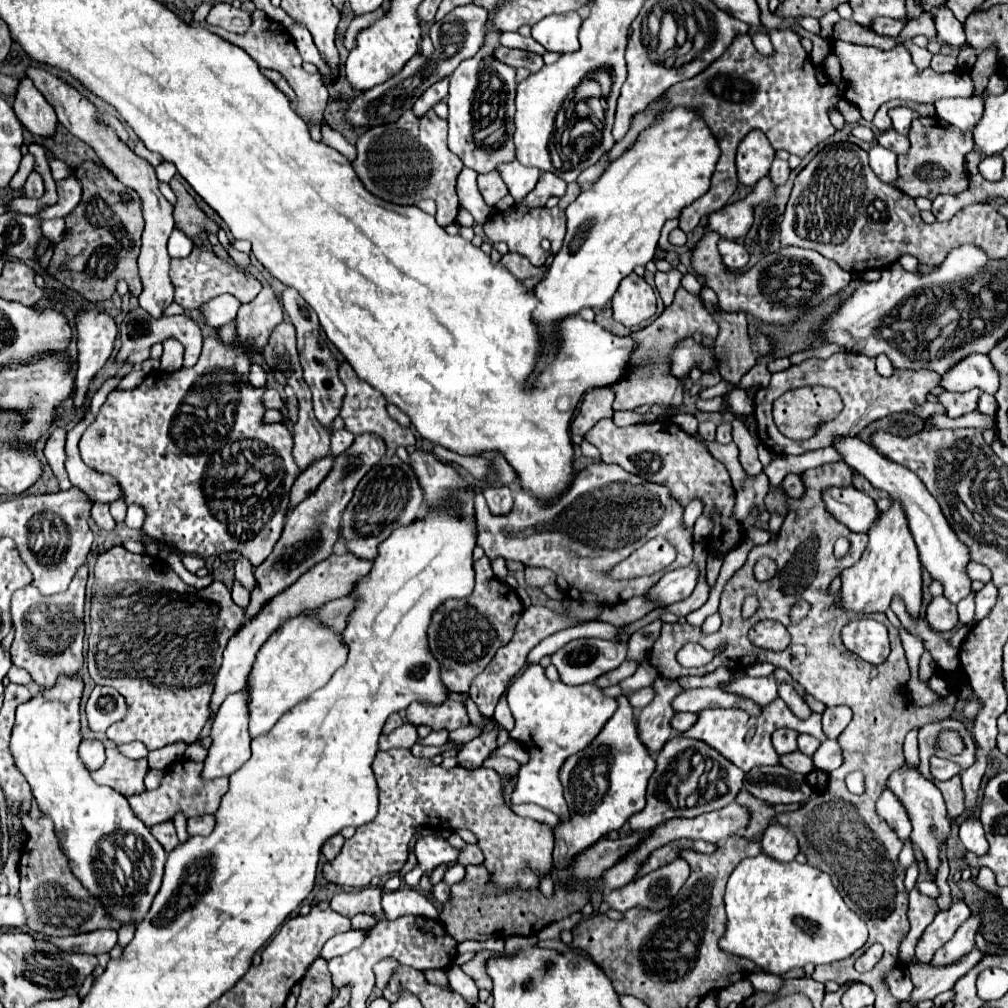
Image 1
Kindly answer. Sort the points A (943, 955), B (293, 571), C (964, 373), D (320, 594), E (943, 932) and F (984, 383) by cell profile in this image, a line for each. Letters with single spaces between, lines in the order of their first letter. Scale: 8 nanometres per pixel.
A
B
C F
D
E

